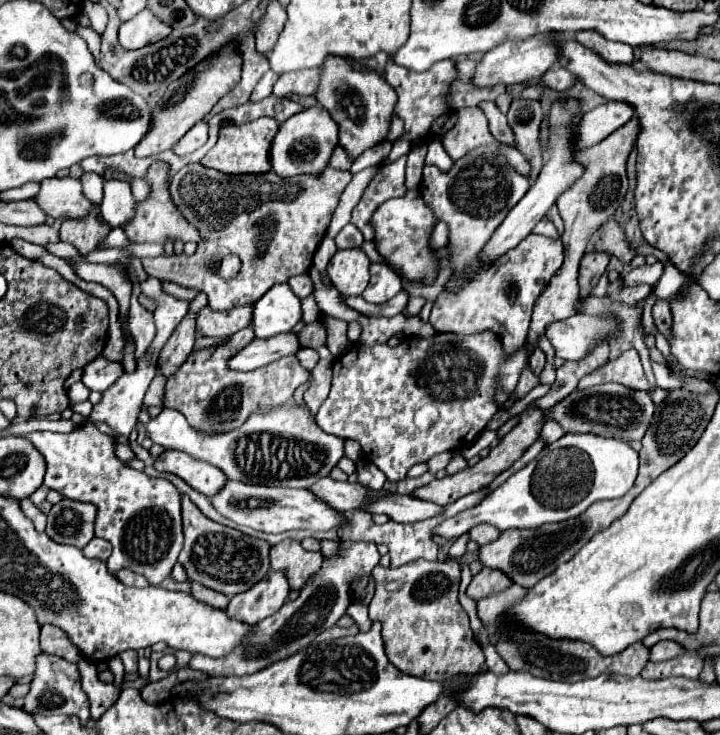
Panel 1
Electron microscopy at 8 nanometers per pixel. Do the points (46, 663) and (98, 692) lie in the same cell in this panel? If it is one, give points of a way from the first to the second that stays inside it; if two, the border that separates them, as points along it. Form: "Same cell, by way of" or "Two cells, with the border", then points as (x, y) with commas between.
Two cells, with the border (78, 664), (80, 673), (80, 684), (82, 684), (83, 691), (87, 694), (88, 697), (88, 704), (90, 704), (90, 716)

